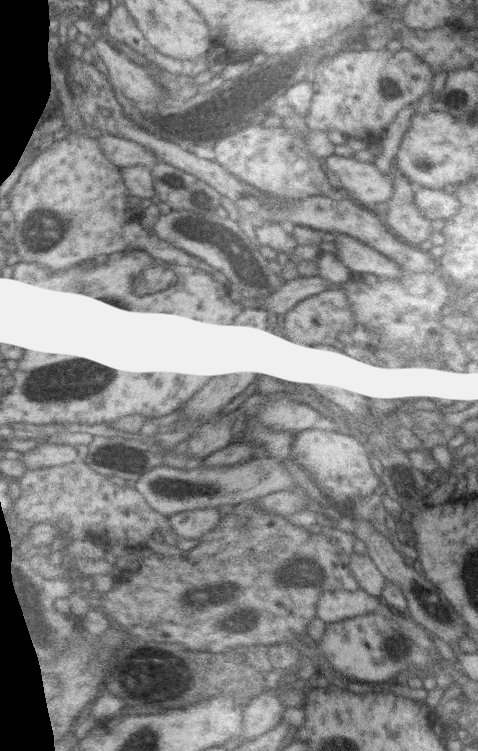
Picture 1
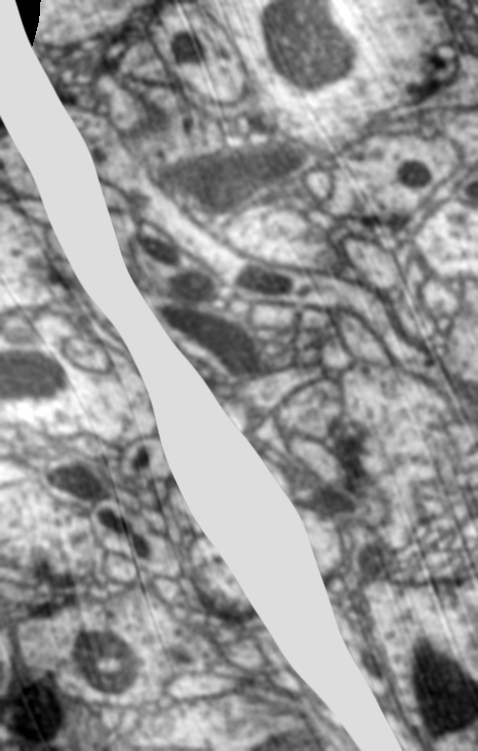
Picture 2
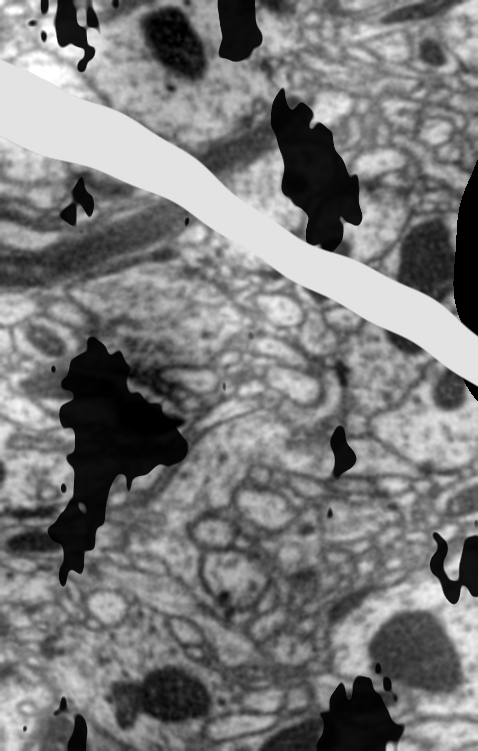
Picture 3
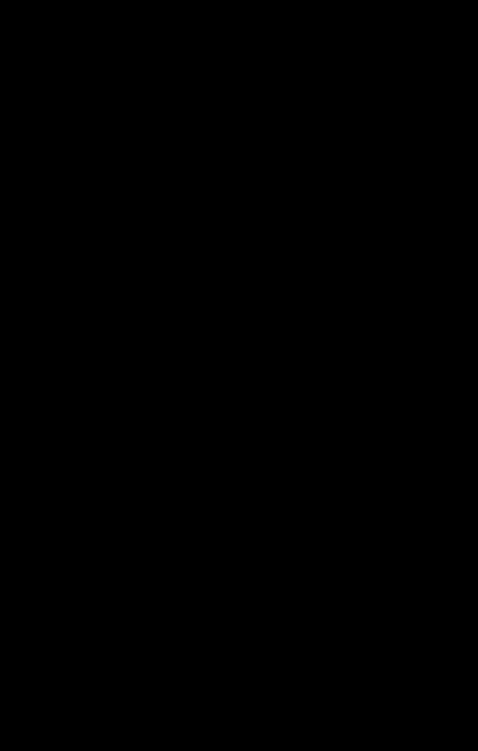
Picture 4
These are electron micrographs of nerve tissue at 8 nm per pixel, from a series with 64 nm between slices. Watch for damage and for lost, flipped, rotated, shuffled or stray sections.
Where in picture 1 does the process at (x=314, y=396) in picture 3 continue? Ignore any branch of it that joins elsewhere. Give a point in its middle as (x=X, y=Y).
(x=358, y=259)

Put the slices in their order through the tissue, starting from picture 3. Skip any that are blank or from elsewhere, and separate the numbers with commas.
3, 1, 2

